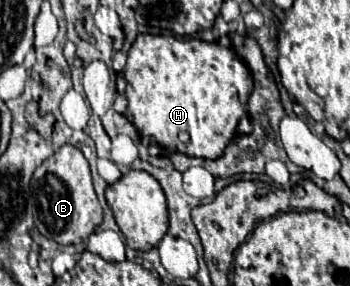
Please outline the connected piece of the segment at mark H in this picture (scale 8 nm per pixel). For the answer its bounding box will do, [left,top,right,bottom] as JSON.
[124,35,252,159]

